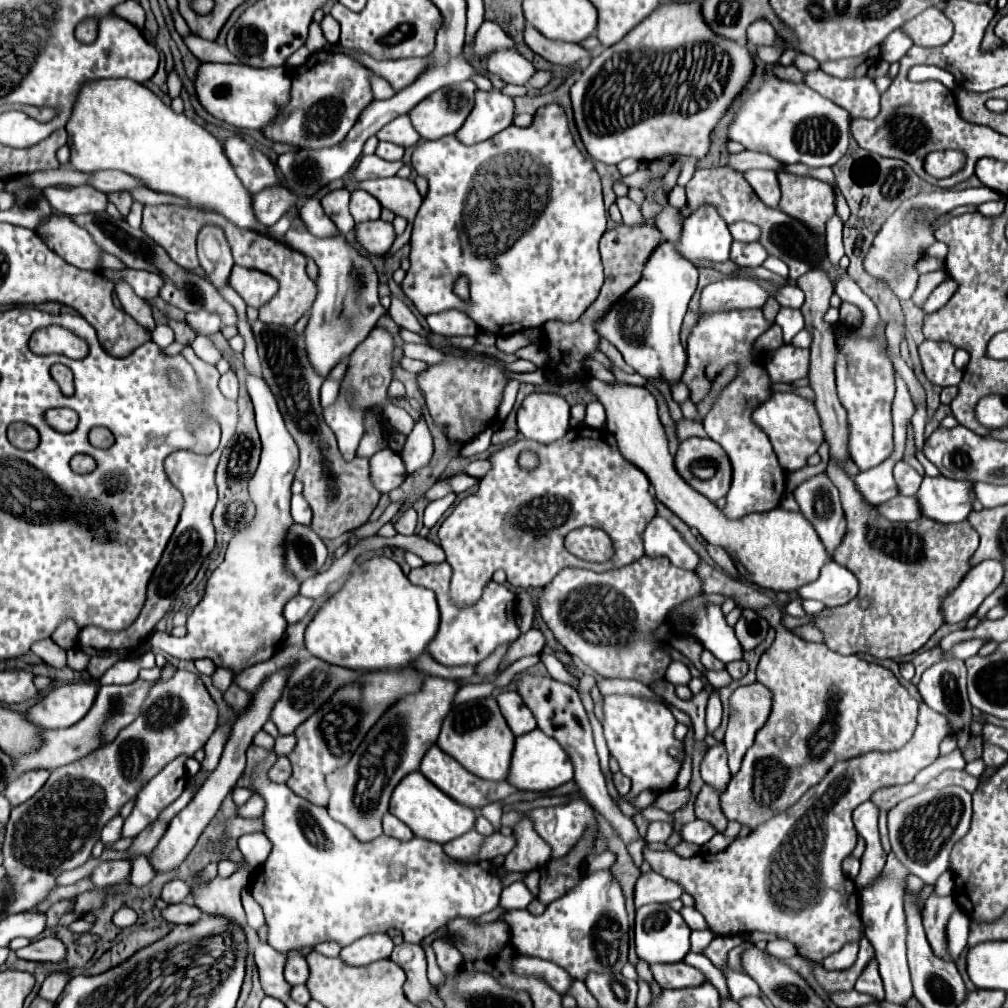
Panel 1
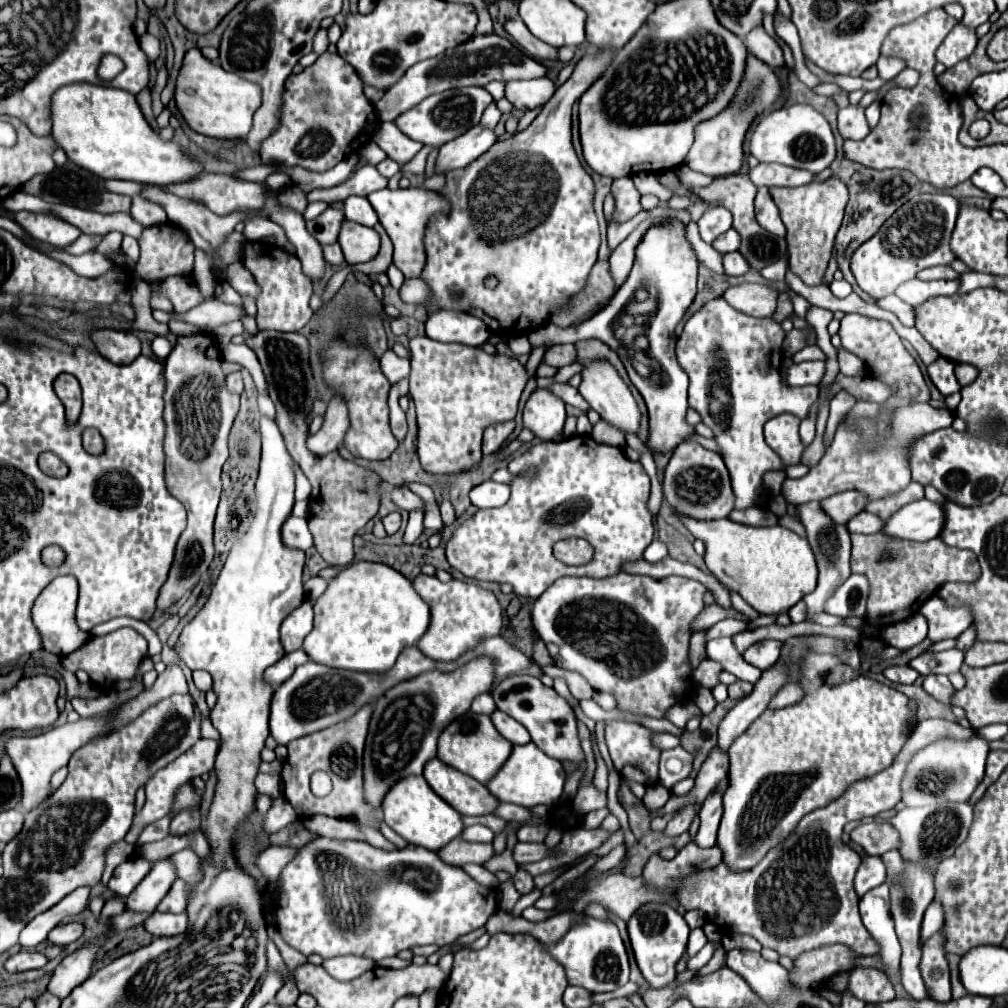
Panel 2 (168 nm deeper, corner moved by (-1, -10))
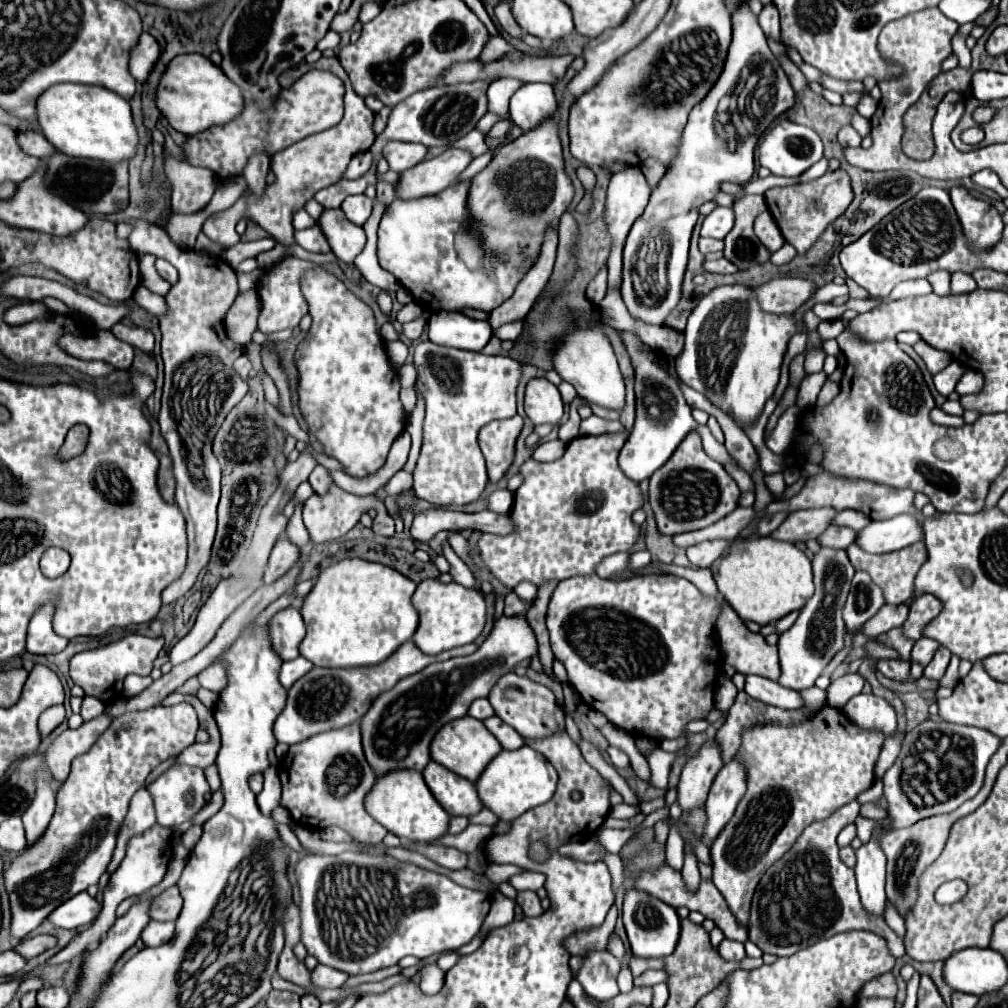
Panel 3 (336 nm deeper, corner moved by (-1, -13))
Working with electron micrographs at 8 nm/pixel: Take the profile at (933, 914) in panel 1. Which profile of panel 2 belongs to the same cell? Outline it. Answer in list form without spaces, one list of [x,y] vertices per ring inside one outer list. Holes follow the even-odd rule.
[[[936,932],[924,946],[922,946],[922,960],[920,960],[920,974],[924,978],[924,986],[928,986],[928,994],[936,1002],[948,1002],[950,996],[950,974],[948,974],[948,960],[942,948],[944,936]]]

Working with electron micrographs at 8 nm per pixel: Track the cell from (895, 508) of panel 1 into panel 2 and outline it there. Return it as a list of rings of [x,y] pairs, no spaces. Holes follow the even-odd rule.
[[[860,512],[856,514],[856,518],[852,518],[852,522],[846,524],[850,534],[876,534],[882,530],[882,520],[870,512]]]

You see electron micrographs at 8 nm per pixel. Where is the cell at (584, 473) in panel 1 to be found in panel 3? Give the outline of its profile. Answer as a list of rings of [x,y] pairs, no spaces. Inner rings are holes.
[[[624,433],[580,435],[568,443],[566,453],[558,461],[540,463],[530,457],[520,467],[524,483],[514,493],[514,507],[510,511],[514,531],[508,535],[480,533],[478,539],[478,553],[482,561],[500,583],[504,583],[508,589],[514,589],[522,581],[530,581],[540,587],[548,581],[594,575],[604,557],[618,551],[630,551],[636,545],[640,525],[632,521],[632,513],[644,505],[644,493],[640,485],[626,477],[618,465],[618,453],[626,439],[628,437]]]

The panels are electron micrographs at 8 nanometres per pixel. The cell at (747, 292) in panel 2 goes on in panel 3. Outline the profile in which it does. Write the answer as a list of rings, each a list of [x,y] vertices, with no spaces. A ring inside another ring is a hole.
[[[776,277],[752,289],[756,301],[766,313],[790,315],[816,291],[814,283],[796,277]]]

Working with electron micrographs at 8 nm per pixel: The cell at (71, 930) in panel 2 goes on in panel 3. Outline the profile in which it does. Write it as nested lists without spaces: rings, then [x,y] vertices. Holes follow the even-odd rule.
[[[36,935],[36,937],[32,937],[32,939],[24,939],[24,941],[16,947],[16,951],[18,951],[22,957],[32,959],[32,957],[44,953],[46,949],[56,947],[56,943],[58,943],[58,937],[54,937],[54,935]]]

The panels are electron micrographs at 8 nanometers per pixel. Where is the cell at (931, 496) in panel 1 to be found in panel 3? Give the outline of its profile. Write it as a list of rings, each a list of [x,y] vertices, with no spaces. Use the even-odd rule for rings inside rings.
[[[896,515],[884,521],[872,521],[858,533],[856,543],[868,553],[898,551],[924,539],[924,529],[914,515]]]

